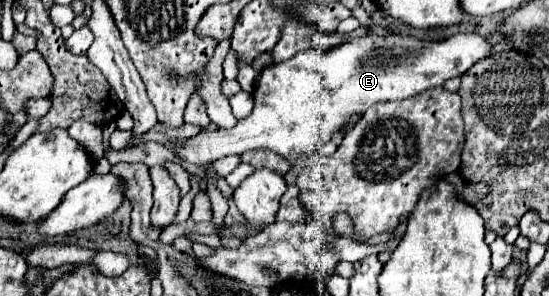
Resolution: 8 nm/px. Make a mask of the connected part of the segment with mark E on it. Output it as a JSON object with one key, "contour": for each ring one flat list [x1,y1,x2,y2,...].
{"contour":[[368,34,328,52,298,52,288,62,262,70,262,78,254,90,254,110,248,118,238,120,230,130,202,130,184,146,178,146,176,154,186,162,204,166,230,154,270,148,294,162,294,168,286,174,286,184,296,184,296,174,302,170,308,154,318,144,334,138,352,114,362,114,376,102,404,100,426,88,442,86,446,80,470,70,490,48,492,44,478,34,454,34,440,42,424,42,396,34]]}

